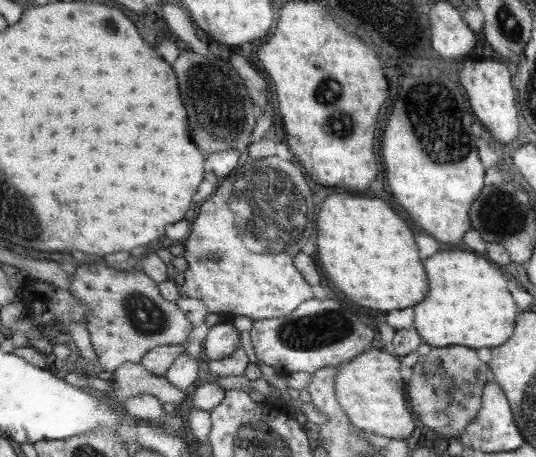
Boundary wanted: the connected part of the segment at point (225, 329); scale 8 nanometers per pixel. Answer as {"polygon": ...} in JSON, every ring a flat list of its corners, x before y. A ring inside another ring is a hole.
{"polygon":[[220,322,209,328,210,332,204,341,205,354,210,360,222,360,230,357,238,342,238,330,226,322]]}

